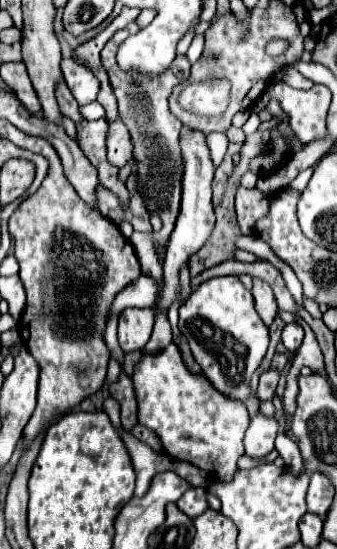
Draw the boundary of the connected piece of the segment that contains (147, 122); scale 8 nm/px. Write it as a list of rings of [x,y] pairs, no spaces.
[[[136,22],[128,24],[128,28],[118,30],[104,46],[102,50],[102,66],[108,72],[110,78],[110,86],[114,90],[116,102],[118,102],[118,114],[120,120],[126,124],[126,128],[130,130],[130,138],[132,138],[132,146],[134,146],[134,162],[138,166],[138,180],[136,180],[136,190],[142,194],[144,204],[148,208],[148,212],[154,212],[160,216],[162,220],[162,228],[159,232],[141,233],[134,231],[130,237],[130,243],[136,250],[137,258],[140,262],[141,272],[150,274],[158,280],[162,280],[162,264],[160,264],[158,246],[166,246],[168,236],[172,232],[172,226],[176,222],[178,216],[178,208],[180,208],[180,194],[182,194],[182,174],[184,174],[184,162],[182,162],[182,154],[180,154],[180,120],[168,110],[168,96],[172,92],[172,88],[176,84],[180,84],[182,80],[186,80],[190,76],[190,62],[186,56],[176,56],[176,60],[172,62],[172,66],[158,74],[158,76],[150,76],[148,80],[142,82],[134,82],[130,78],[128,72],[124,72],[118,62],[116,62],[116,52],[118,46],[132,34],[136,34],[140,30],[140,26]]]

